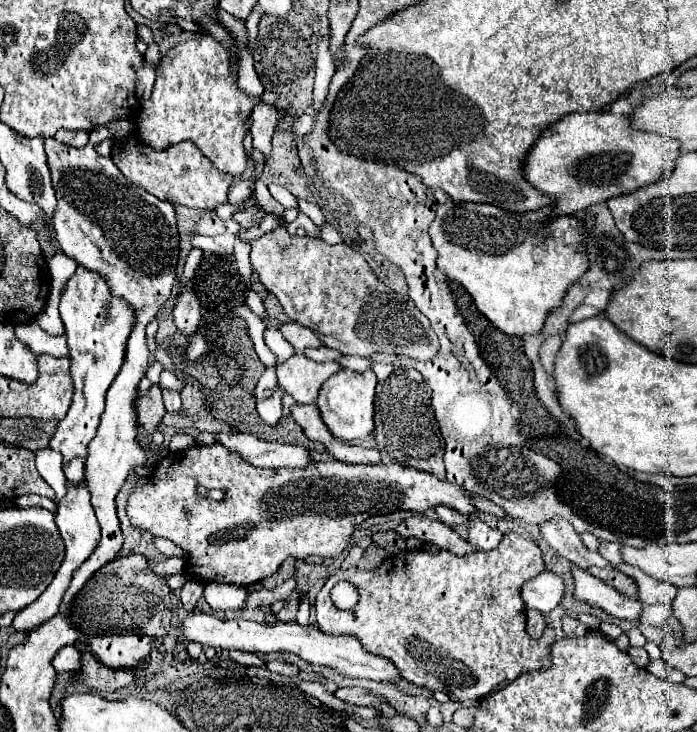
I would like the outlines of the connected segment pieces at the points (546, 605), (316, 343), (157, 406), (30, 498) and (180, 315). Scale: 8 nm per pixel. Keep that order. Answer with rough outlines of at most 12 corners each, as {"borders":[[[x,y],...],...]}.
{"borders":[[[544,571],[522,587],[528,609],[550,613],[564,597],[564,579]],[[280,323],[278,331],[296,353],[322,347],[320,339],[304,325]],[[160,387],[138,395],[138,419],[148,433],[156,433],[166,407]],[[22,495],[18,507],[42,507],[56,511],[56,503],[40,495]],[[188,283],[172,311],[184,337],[198,331],[200,301]]]}

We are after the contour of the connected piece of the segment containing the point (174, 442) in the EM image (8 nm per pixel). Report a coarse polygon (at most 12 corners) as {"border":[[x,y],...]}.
{"border":[[186,433],[172,435],[168,447],[172,453],[194,445]]}

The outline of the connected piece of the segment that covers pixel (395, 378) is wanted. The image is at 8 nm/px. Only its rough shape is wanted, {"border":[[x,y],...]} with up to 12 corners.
{"border":[[416,369],[378,381],[374,439],[446,479],[444,439]]}

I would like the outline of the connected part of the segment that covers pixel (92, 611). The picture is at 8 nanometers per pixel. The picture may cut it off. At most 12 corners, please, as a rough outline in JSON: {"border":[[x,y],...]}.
{"border":[[146,557],[98,569],[72,599],[82,637],[172,629],[172,589]]}

